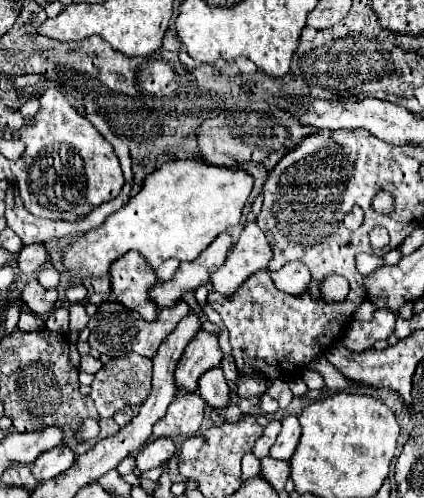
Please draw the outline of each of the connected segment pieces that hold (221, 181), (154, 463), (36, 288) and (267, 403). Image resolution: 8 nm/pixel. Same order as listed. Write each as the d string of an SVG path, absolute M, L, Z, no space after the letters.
M169 160L147 174L139 194L121 210L107 216L99 228L77 236L61 252L61 264L77 282L87 282L109 276L111 264L129 250L141 252L151 268L157 268L167 258L191 262L217 234L239 224L251 188L253 178L241 170L211 166L197 160Z
M157 438L151 444L145 444L137 452L137 468L141 472L147 472L151 468L163 466L175 456L175 452L177 452L177 444L173 442L173 438Z
M31 276L27 280L25 290L21 292L21 298L25 300L25 304L29 306L29 310L37 316L47 316L55 310L57 304L57 290L47 290L43 288L35 276Z
M263 394L261 400L259 400L259 410L265 414L265 416L273 416L277 412L279 404L269 396L269 394Z

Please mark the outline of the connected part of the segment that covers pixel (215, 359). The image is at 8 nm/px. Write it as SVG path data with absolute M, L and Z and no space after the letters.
M201 330L185 348L177 370L175 370L175 386L177 392L197 392L197 380L207 370L219 366L223 352L219 348L219 336Z

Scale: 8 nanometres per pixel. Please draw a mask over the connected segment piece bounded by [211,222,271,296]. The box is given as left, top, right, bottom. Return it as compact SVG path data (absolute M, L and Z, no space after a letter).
M249 222L239 240L229 250L223 266L211 274L211 286L215 292L223 296L231 296L237 286L241 286L251 274L257 270L265 270L271 260L271 246L257 226L257 222Z

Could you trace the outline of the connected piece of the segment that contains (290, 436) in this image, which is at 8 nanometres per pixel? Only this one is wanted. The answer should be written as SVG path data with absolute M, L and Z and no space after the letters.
M287 416L283 420L283 428L281 428L275 444L271 446L269 456L275 458L275 460L289 462L291 456L293 456L293 452L295 452L295 448L297 448L299 436L301 436L301 426L299 426L297 416Z

